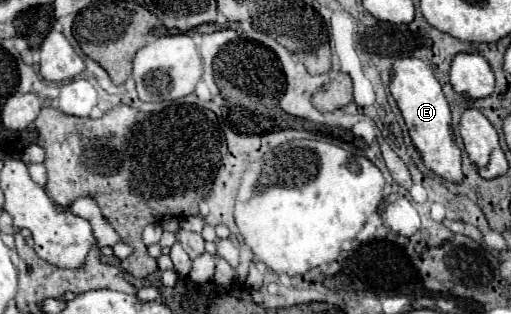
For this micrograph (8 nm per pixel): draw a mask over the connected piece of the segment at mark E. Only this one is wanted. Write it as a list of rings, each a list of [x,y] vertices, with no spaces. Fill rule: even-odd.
[[[400,57],[394,61],[394,77],[390,81],[390,93],[398,103],[398,109],[402,111],[402,117],[408,125],[412,143],[420,151],[424,163],[428,169],[432,169],[438,177],[460,183],[462,181],[462,169],[460,169],[460,149],[454,141],[452,129],[450,129],[450,107],[442,93],[442,87],[438,79],[434,77],[434,71],[416,57]]]

